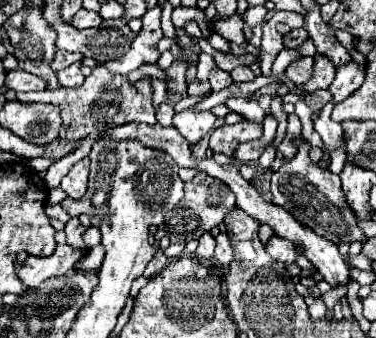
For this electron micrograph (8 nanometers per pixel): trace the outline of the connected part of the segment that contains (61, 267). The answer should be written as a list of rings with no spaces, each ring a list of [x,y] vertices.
[[[57,245],[53,255],[49,257],[27,257],[27,265],[19,269],[19,281],[25,289],[35,289],[39,283],[51,277],[61,277],[67,271],[73,269],[73,265],[83,257],[85,253],[79,253],[71,249],[69,245]]]

